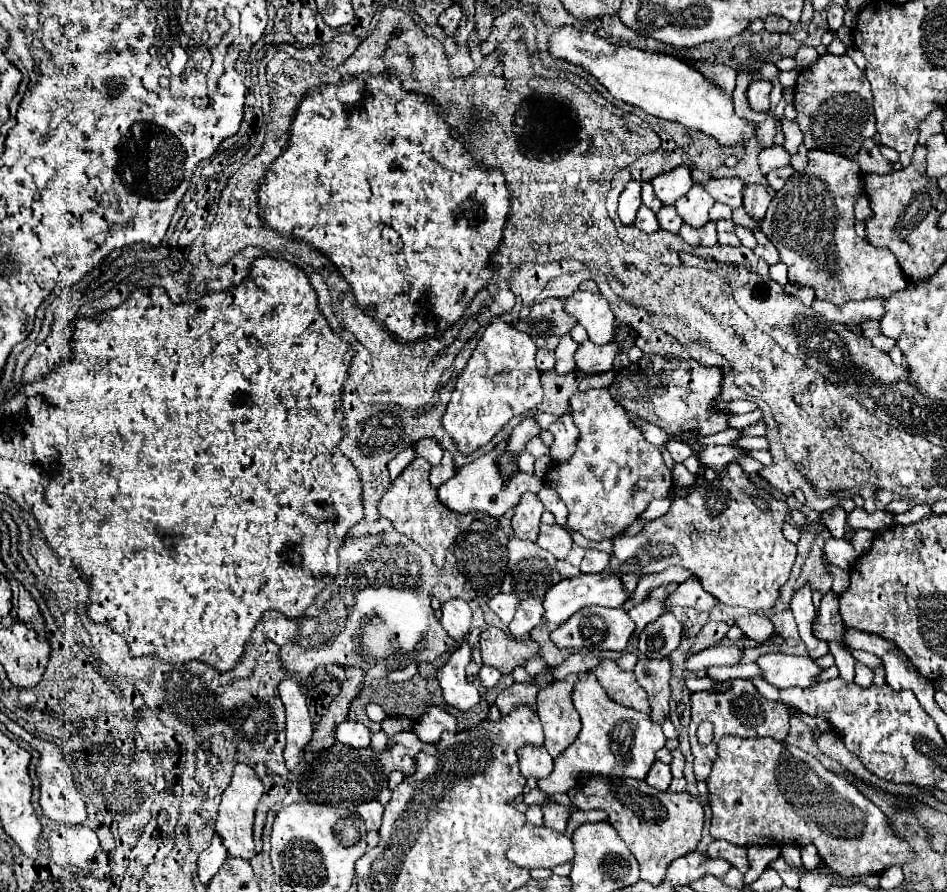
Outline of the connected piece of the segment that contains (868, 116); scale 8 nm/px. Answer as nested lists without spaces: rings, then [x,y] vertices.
[[[820,55],[812,67],[798,73],[794,87],[794,109],[806,149],[824,149],[838,155],[854,157],[864,139],[874,137],[872,91],[864,71],[848,55]]]

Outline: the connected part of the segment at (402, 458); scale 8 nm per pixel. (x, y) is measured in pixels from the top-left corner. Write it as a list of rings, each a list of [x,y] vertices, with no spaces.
[[[410,445],[410,447],[406,447],[400,455],[396,455],[390,463],[388,463],[388,471],[390,471],[390,477],[392,479],[396,479],[396,475],[412,461],[416,457],[416,451],[414,451],[414,445]]]

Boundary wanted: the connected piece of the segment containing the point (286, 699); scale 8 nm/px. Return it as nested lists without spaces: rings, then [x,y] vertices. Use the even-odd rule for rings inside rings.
[[[284,679],[280,683],[280,699],[286,707],[286,749],[284,749],[284,761],[290,771],[294,771],[302,759],[304,747],[310,743],[314,727],[312,719],[306,707],[306,697],[302,695],[300,687],[292,679]]]

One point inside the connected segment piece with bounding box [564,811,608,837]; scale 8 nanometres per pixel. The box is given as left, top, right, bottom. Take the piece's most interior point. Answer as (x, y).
(576, 819)

